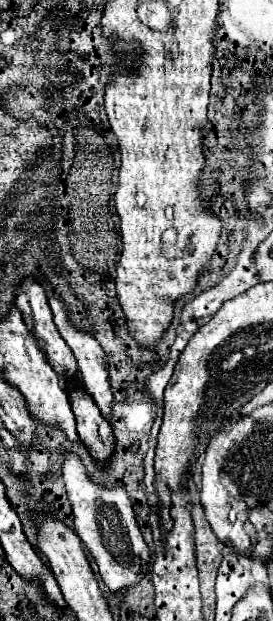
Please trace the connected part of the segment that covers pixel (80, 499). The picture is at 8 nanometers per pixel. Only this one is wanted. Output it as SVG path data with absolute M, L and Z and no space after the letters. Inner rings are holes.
M59 448L57 452L63 462L63 482L73 508L75 532L85 544L85 548L93 554L105 586L111 592L119 592L123 588L137 584L145 574L143 568L147 566L151 552L141 536L141 530L135 520L135 512L125 488L117 484L111 484L111 486L95 484L89 478L79 454L63 448Z

